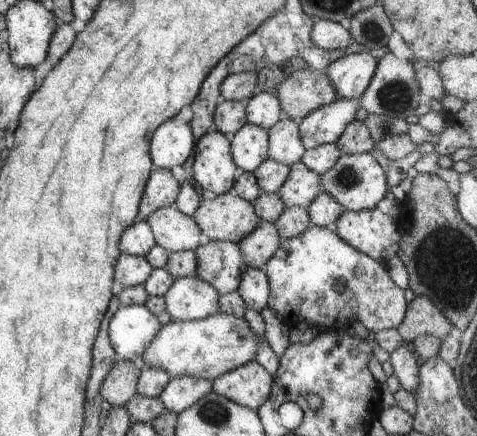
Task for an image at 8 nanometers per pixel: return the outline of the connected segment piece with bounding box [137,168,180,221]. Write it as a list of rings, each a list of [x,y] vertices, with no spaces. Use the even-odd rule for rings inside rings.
[[[154,168],[144,189],[137,220],[148,220],[156,210],[174,205],[179,189],[180,184],[171,171]]]

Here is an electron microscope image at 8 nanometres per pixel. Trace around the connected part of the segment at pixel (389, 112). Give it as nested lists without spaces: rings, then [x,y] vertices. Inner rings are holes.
[[[391,52],[377,59],[376,72],[368,88],[359,98],[360,107],[369,114],[386,116],[386,118],[405,119],[414,115],[416,108],[424,100],[412,64],[413,61],[398,58]]]

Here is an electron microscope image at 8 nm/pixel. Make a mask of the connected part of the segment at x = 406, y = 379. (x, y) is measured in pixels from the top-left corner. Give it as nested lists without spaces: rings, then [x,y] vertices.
[[[403,342],[392,354],[389,361],[402,388],[416,394],[419,385],[419,367],[409,342]]]

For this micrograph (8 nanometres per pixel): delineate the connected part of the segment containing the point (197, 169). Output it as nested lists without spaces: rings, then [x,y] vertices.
[[[220,131],[206,133],[195,142],[194,162],[192,162],[193,177],[202,190],[210,190],[216,196],[230,192],[237,178],[242,176],[244,170],[236,166],[231,154],[230,137]]]

